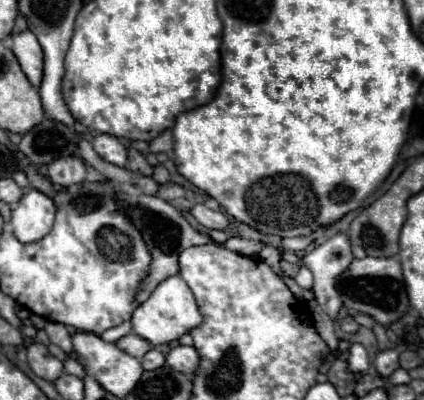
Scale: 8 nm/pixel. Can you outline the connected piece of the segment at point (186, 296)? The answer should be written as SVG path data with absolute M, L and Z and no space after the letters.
M180 275L168 277L162 283L158 283L158 287L150 293L150 297L144 303L140 303L132 315L134 333L150 341L152 345L164 345L168 341L174 341L180 335L190 333L200 323L202 323L202 315L198 311L194 295Z

